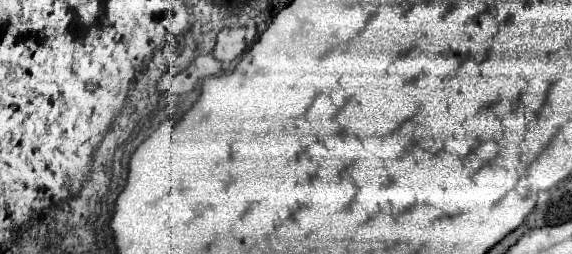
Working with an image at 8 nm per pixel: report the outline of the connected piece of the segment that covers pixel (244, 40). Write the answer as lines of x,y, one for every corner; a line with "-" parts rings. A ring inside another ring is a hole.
237,27
237,29
223,29
219,33
217,45
213,49
213,57
221,63
231,63
235,57
243,55
247,45
255,39
255,27

